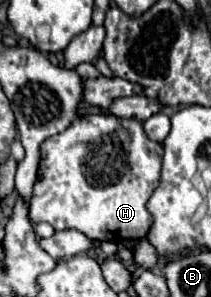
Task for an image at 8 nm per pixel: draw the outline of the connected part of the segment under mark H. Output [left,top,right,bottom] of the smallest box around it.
[30,116,164,240]

